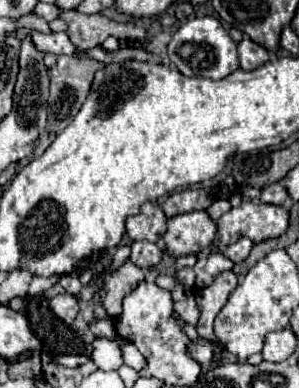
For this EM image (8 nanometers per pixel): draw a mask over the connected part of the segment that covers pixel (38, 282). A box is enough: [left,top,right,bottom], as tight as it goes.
[28,276,58,296]

